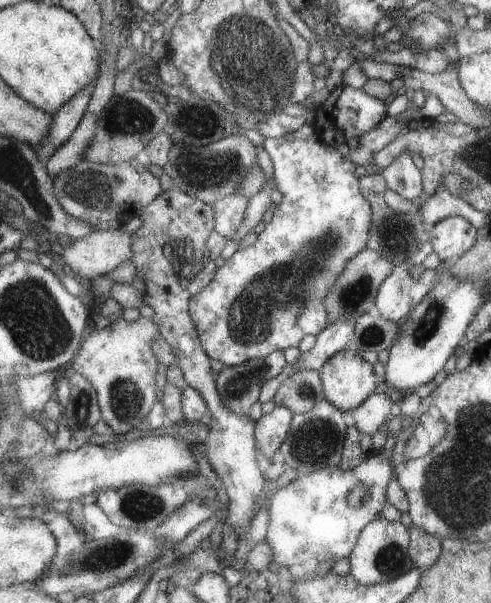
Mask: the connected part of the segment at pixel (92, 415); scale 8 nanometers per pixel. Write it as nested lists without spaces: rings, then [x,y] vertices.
[[[70,371],[68,376],[70,399],[62,408],[61,423],[73,432],[68,448],[73,451],[89,443],[89,430],[102,420],[102,412],[93,384],[83,374]]]

